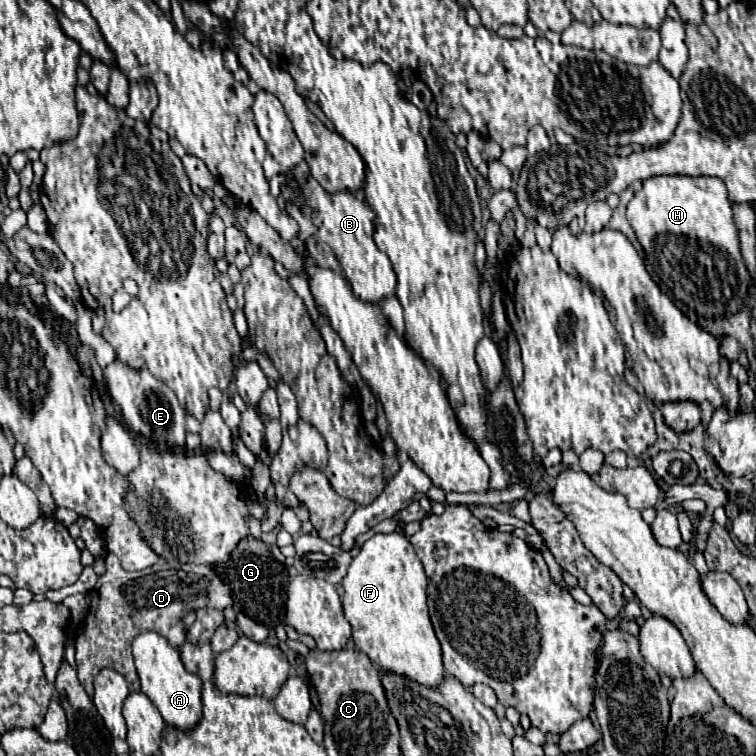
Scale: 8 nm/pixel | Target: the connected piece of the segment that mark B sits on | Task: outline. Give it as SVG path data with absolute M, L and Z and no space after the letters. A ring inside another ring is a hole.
M308 177L308 183L306 183L306 191L308 191L306 201L298 199L298 195L290 191L288 187L282 187L282 191L284 191L284 197L292 199L296 205L302 203L302 205L312 207L310 221L318 225L318 237L332 247L358 299L368 301L368 303L380 303L386 297L394 297L394 285L396 285L394 269L386 253L382 253L374 245L374 239L372 239L374 237L374 211L366 203L358 201L350 191L340 191L340 193L330 195L312 177Z

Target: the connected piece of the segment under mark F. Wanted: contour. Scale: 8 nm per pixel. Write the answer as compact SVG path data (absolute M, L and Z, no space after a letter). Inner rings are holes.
M402 531L374 533L360 547L358 555L352 559L348 573L342 581L342 587L344 587L344 595L342 595L344 617L352 625L352 637L360 651L364 651L376 665L380 665L380 669L406 675L412 681L418 681L426 687L436 687L444 679L440 643L434 635L434 629L428 617L426 575L424 575L420 559L414 553L412 543L406 539Z

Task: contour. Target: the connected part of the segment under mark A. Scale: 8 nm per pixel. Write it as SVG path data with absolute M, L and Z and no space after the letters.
M154 631L140 633L132 643L132 653L142 683L142 693L150 697L150 701L156 705L164 721L172 727L192 729L202 719L202 701L200 701L202 679L186 671L178 649L174 649L160 633Z

